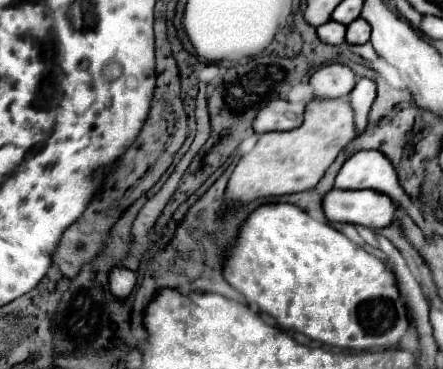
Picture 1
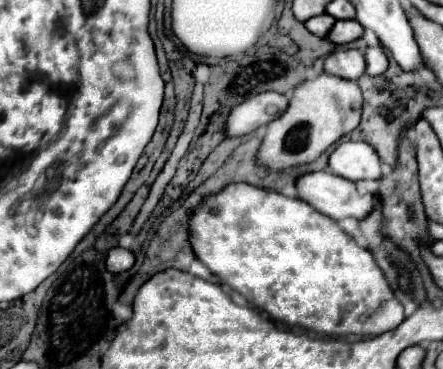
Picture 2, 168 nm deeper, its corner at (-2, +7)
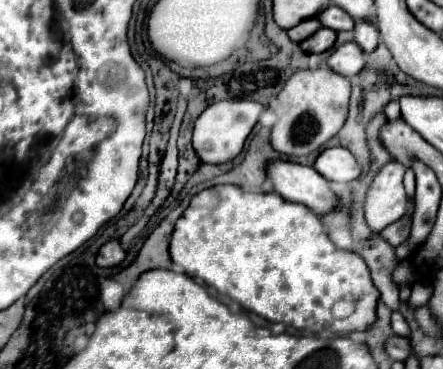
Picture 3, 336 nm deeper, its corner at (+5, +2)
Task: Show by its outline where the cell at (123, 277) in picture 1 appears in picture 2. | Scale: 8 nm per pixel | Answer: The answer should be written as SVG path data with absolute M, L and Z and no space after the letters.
M117 246L117 248L111 248L111 250L109 250L105 262L107 262L107 270L117 274L117 272L129 270L129 268L135 264L135 256L133 256L133 252Z

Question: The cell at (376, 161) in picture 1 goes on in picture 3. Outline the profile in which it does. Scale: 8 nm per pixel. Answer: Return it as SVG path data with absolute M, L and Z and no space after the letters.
M328 147L328 149L324 149L318 155L314 167L328 181L344 181L344 183L348 183L352 179L358 179L358 175L362 173L362 165L344 147Z

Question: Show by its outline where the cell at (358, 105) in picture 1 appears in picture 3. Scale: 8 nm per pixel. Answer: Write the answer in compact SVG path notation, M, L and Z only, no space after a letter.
M356 23L356 43L364 53L372 53L372 49L378 47L378 29L372 23Z

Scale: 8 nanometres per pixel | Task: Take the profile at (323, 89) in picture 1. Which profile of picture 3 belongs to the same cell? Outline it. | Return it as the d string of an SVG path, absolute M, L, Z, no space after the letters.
M346 43L334 49L334 53L328 57L328 67L344 77L354 77L360 73L360 69L364 69L364 63L366 57L356 43Z

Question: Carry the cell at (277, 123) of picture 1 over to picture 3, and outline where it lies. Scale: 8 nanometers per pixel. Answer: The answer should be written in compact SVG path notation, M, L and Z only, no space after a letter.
M228 99L228 101L218 101L210 105L194 123L194 135L192 135L192 145L200 157L202 163L224 163L234 159L246 141L250 133L246 133L246 125L256 125L264 105L256 101L246 101L246 99Z

